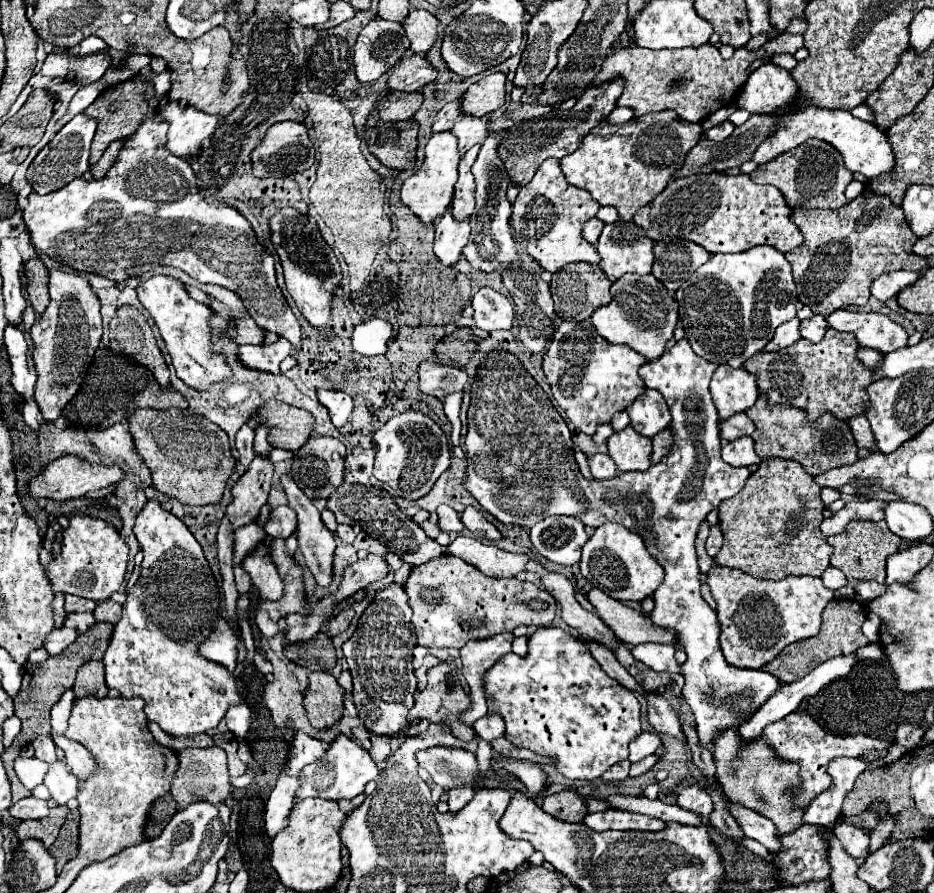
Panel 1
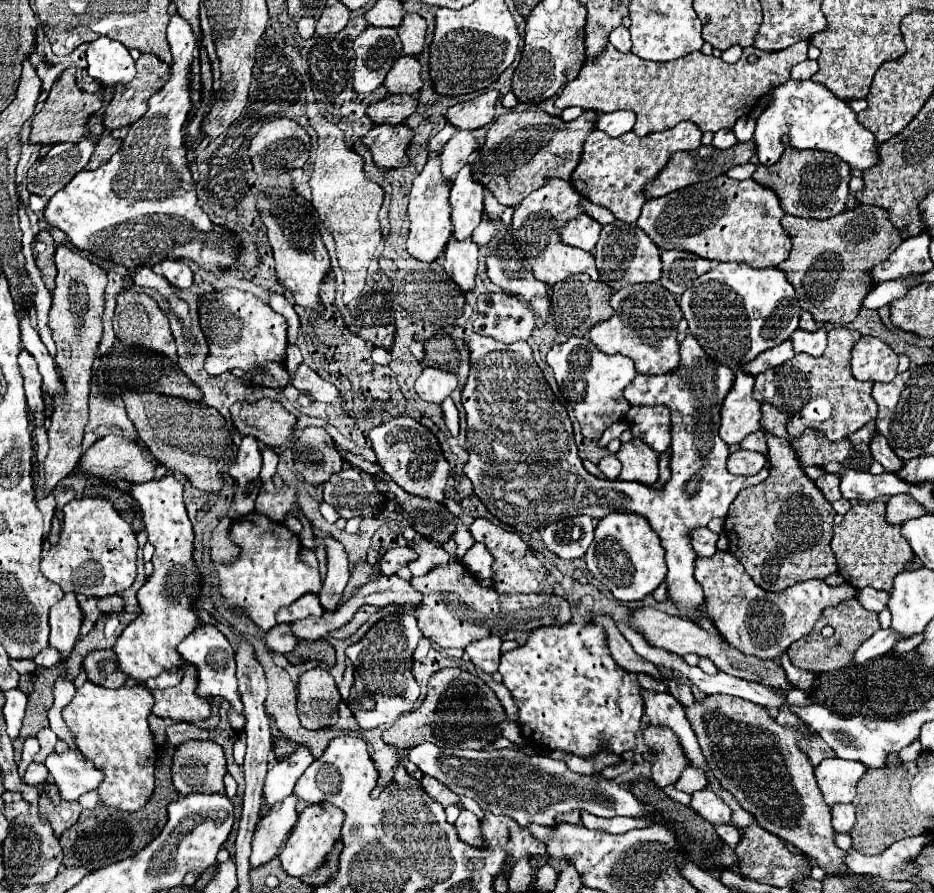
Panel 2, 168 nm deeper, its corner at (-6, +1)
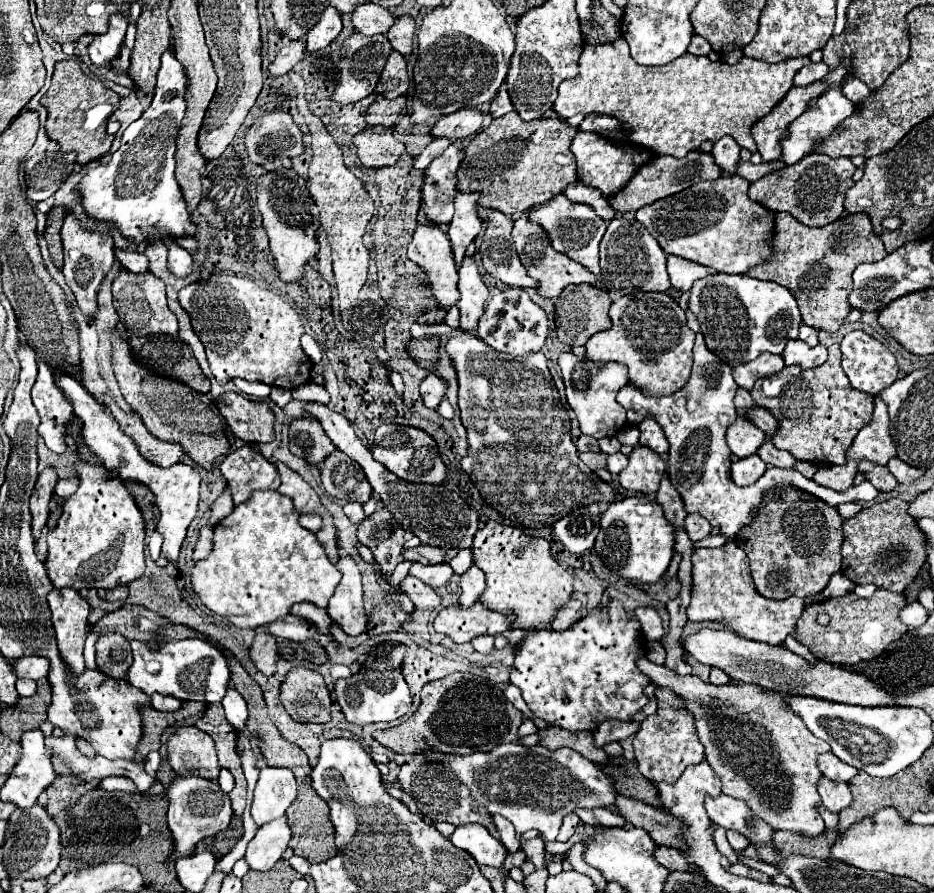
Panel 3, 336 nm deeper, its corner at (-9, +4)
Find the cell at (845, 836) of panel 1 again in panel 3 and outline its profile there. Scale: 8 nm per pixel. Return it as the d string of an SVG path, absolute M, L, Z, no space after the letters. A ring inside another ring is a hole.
M820 779L820 797L822 805L832 813L840 813L842 809L852 805L852 793L846 783L832 783L828 779Z

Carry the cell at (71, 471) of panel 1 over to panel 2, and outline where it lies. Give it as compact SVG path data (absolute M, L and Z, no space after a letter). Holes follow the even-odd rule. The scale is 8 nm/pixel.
M109 434L101 440L97 440L79 460L79 470L87 472L89 478L107 478L107 480L125 480L125 482L147 482L155 478L157 460L151 452L147 452L141 444L135 440L129 440L119 434Z

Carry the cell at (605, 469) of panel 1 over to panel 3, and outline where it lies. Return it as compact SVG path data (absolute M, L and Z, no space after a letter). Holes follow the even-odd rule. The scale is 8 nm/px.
M622 453L608 455L608 471L610 471L612 475L618 475L626 465L628 465L628 457L626 457L626 455L622 455Z

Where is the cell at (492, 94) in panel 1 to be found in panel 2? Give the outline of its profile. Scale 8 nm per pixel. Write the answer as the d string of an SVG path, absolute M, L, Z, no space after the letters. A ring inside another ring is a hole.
M495 90L485 92L475 102L467 100L461 104L455 104L447 110L445 118L449 124L453 124L459 130L477 130L489 124L495 118L495 102L499 94Z

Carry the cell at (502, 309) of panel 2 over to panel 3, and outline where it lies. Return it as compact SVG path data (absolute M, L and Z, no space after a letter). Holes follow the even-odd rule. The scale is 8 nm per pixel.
M506 289L494 295L486 309L484 315L478 319L478 337L484 339L492 349L508 353L510 357L524 357L528 351L540 351L546 333L548 333L548 317L544 309L540 309L524 289Z

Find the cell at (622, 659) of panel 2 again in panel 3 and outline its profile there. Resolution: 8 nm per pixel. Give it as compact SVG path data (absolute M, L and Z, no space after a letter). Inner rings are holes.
M644 655L636 659L636 665L644 675L650 677L652 683L656 683L658 687L672 689L684 701L684 709L692 713L696 721L696 733L698 733L700 743L706 749L706 761L722 781L722 793L742 799L774 831L782 829L782 831L792 831L804 837L818 837L826 831L824 819L820 817L820 809L818 809L820 807L818 781L822 773L816 765L816 757L828 751L828 743L812 735L808 727L804 725L804 721L794 711L788 711L784 703L780 703L782 695L770 693L770 695L764 695L764 699L756 695L706 695L706 705L710 711L698 711L698 677L694 675L680 677L678 673L674 673L672 669L664 665L650 663Z

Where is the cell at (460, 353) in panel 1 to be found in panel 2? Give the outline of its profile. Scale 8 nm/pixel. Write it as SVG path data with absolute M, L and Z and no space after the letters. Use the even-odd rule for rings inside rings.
M443 334L439 338L433 336L431 340L425 342L425 356L421 360L423 366L433 366L433 368L439 368L439 370L455 372L457 362L459 362L459 356L457 356L455 344L447 334Z

